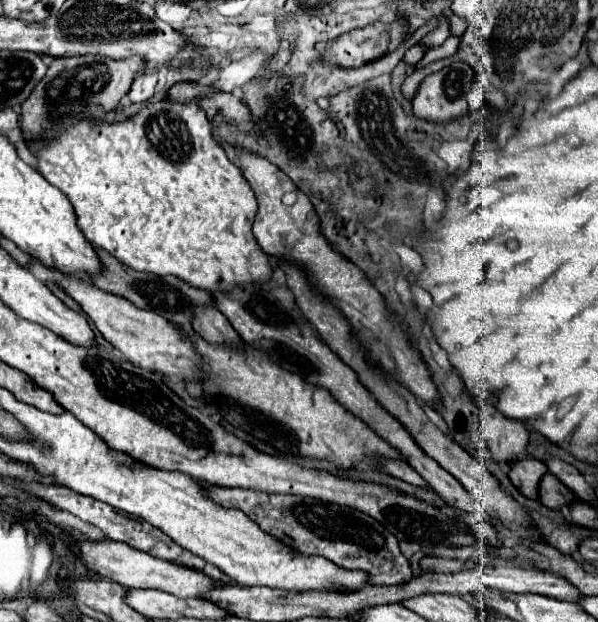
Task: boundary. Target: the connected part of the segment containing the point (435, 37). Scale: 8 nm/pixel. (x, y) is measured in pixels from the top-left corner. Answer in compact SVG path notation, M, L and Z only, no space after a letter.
M446 19L446 21L442 21L440 27L436 27L434 31L430 31L430 33L420 41L420 45L424 45L426 49L434 49L434 47L440 47L448 37L450 37L450 31L448 31L448 19Z

